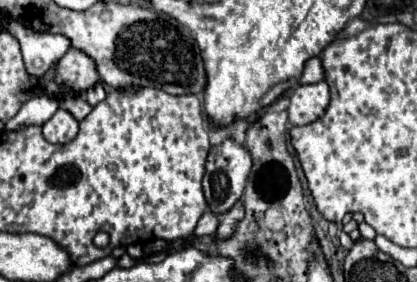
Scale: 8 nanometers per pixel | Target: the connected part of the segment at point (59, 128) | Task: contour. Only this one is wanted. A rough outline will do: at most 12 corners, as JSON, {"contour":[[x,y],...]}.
{"contour":[[58,110],[42,134],[50,144],[68,144],[78,134],[70,112]]}

